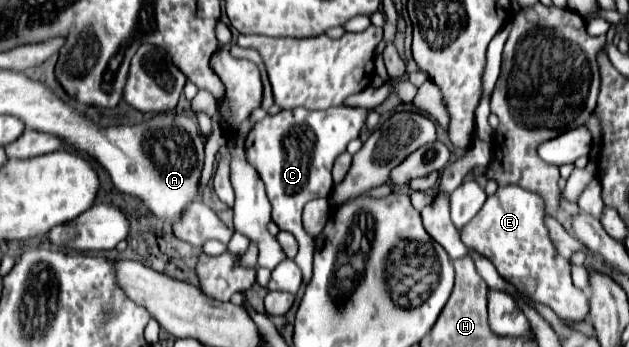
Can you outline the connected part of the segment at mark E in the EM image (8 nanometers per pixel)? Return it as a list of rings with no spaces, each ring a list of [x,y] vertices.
[[[503,186],[503,188],[497,190],[497,194],[487,198],[481,212],[475,216],[475,220],[471,220],[469,224],[465,224],[461,228],[461,240],[463,240],[465,246],[469,246],[469,248],[477,250],[481,256],[489,258],[495,264],[497,272],[507,282],[515,284],[519,288],[519,292],[527,294],[535,302],[547,304],[563,320],[573,322],[573,324],[581,324],[589,316],[589,296],[587,296],[585,290],[579,290],[579,288],[573,286],[571,274],[569,274],[569,260],[565,260],[563,256],[559,256],[555,252],[555,246],[551,244],[551,240],[547,236],[547,228],[543,224],[543,218],[545,218],[543,200],[535,192],[523,190],[519,186]]]

